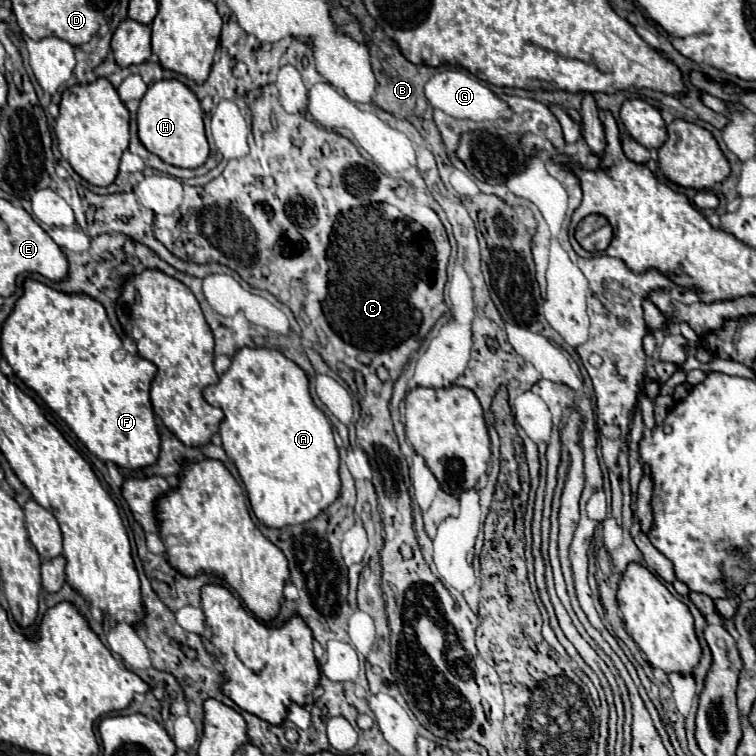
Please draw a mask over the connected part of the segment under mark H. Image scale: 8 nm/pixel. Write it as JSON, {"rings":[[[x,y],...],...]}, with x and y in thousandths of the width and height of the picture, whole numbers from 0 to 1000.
{"rings":[[[209,106],[196,114],[183,140],[183,180],[185,188],[217,214],[238,222],[262,222],[275,209],[275,185],[270,177],[267,143],[259,124],[238,106]]]}

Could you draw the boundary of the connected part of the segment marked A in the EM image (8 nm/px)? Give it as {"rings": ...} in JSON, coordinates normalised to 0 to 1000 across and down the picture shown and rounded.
{"rings":[[[328,458],[317,460],[307,471],[307,484],[291,497],[291,503],[270,513],[270,526],[275,534],[288,537],[296,545],[296,556],[291,558],[294,593],[310,608],[325,643],[333,675],[347,693],[357,698],[399,693],[413,688],[413,683],[426,677],[447,659],[447,593],[442,587],[437,556],[415,534],[405,492],[370,463]]]}

